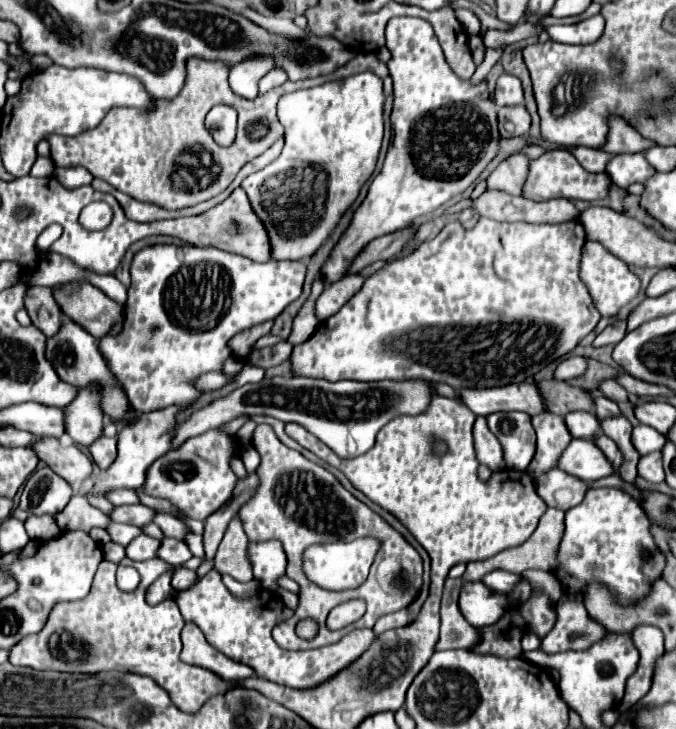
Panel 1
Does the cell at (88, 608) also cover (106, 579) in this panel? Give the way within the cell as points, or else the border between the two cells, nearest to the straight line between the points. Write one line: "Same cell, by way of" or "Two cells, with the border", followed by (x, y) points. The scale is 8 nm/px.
Same cell, by way of (103, 594)

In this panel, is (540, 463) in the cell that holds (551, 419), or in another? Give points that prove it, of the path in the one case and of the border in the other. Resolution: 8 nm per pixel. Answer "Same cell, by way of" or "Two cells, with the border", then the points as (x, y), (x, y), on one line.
Same cell, by way of (545, 432), (545, 459)

